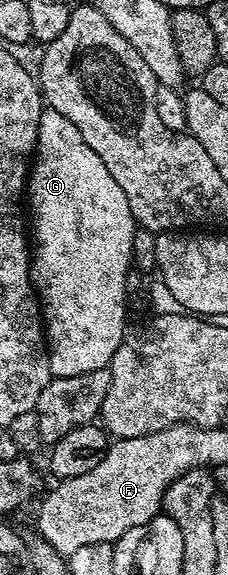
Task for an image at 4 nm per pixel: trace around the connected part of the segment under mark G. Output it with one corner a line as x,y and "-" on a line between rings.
48,106
39,117
37,149
27,180
27,211
31,216
29,277
43,308
50,376
75,377
79,373
91,373
91,369
108,367
125,336
125,278
133,262
131,241
139,228
133,222
127,196
119,189
115,177
111,177
107,165
83,141
83,133
63,113

